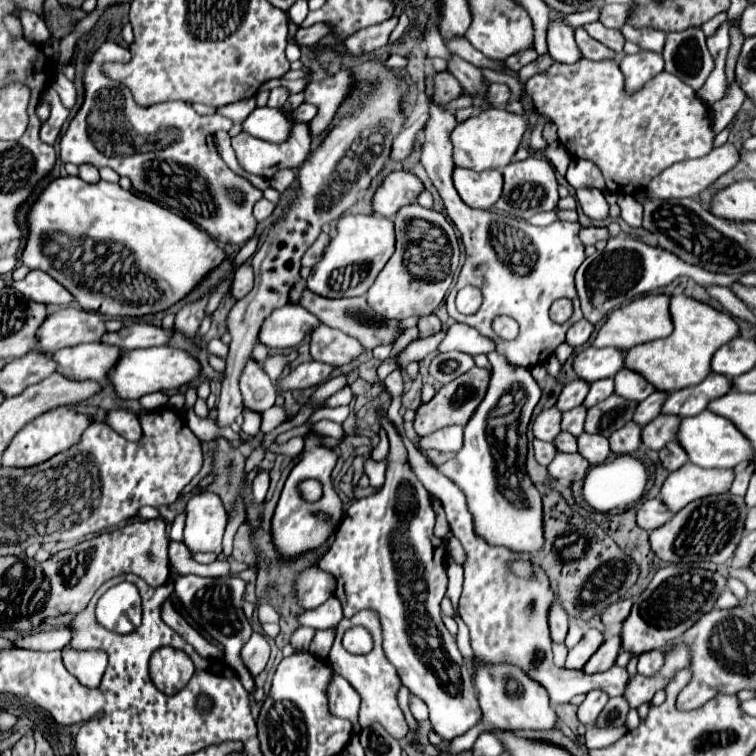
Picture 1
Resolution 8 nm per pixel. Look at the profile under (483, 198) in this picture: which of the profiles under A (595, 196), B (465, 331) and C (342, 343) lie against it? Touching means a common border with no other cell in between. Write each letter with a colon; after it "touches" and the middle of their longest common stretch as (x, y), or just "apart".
A: apart
B: apart
C: apart

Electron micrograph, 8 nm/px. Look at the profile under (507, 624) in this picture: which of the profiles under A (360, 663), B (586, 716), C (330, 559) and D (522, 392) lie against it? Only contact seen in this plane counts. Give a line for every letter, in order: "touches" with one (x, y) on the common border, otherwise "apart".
A: apart
B: touches (599, 690)
C: touches (407, 454)
D: touches (472, 519)

